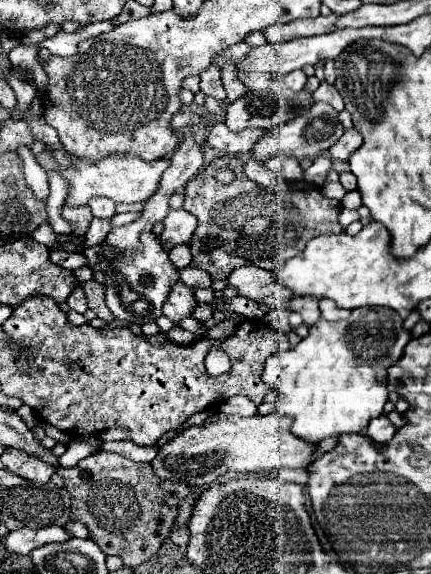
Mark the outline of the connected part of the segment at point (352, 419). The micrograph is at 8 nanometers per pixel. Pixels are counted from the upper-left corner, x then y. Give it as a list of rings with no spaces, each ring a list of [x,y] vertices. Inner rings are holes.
[[[380,306],[356,308],[352,310],[352,316],[348,320],[328,322],[320,318],[296,348],[272,354],[266,360],[262,380],[270,390],[280,392],[278,410],[292,418],[290,428],[294,436],[316,444],[332,436],[360,434],[372,418],[378,418],[382,414],[382,408],[388,400],[386,368],[402,356],[408,340],[410,332],[402,328],[402,318],[398,316],[398,312]]]

